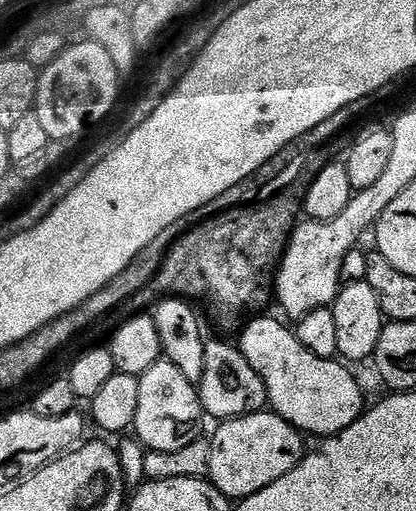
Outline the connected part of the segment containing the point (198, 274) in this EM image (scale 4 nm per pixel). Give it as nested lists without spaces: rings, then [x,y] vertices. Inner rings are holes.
[[[329,146],[310,151],[300,165],[302,168],[297,181],[286,192],[281,192],[270,200],[265,198],[243,208],[232,208],[228,214],[212,217],[186,232],[166,254],[156,278],[143,290],[136,292],[132,298],[123,301],[119,309],[120,319],[126,321],[133,316],[140,316],[146,310],[152,309],[162,298],[188,298],[190,301],[198,302],[197,300],[203,299],[204,296],[213,303],[213,308],[217,311],[217,320],[221,324],[240,325],[246,318],[264,313],[261,311],[268,306],[269,300],[271,304],[274,299],[275,277],[289,248],[289,239],[293,237],[293,232],[302,219],[307,190],[311,190],[317,175],[328,164],[334,163],[334,160],[335,156]]]

